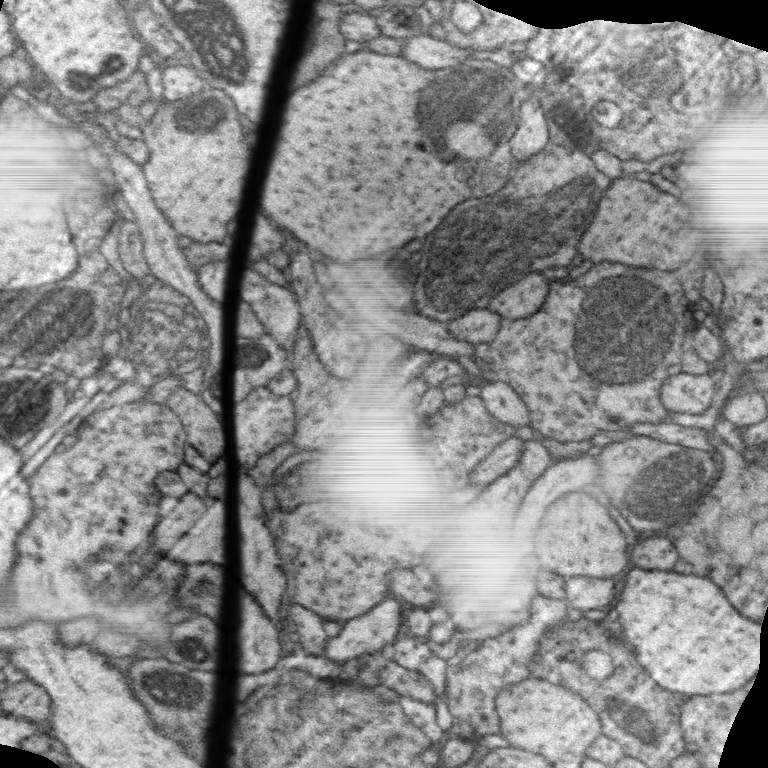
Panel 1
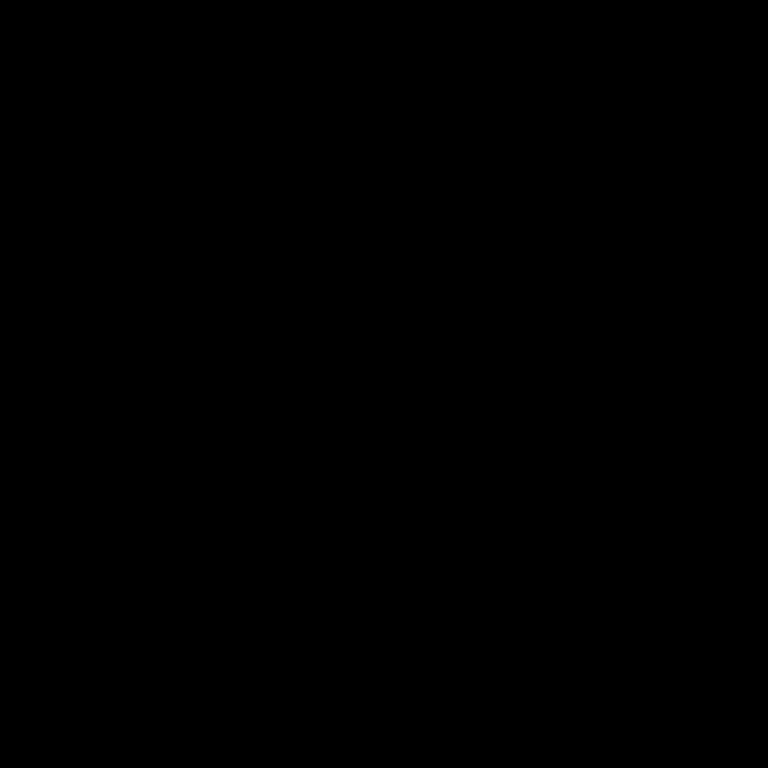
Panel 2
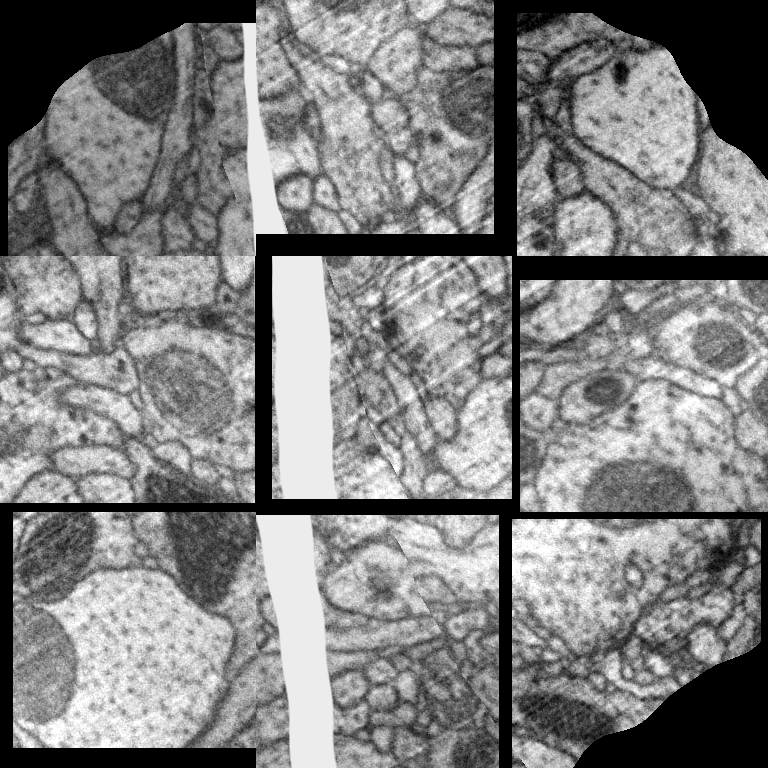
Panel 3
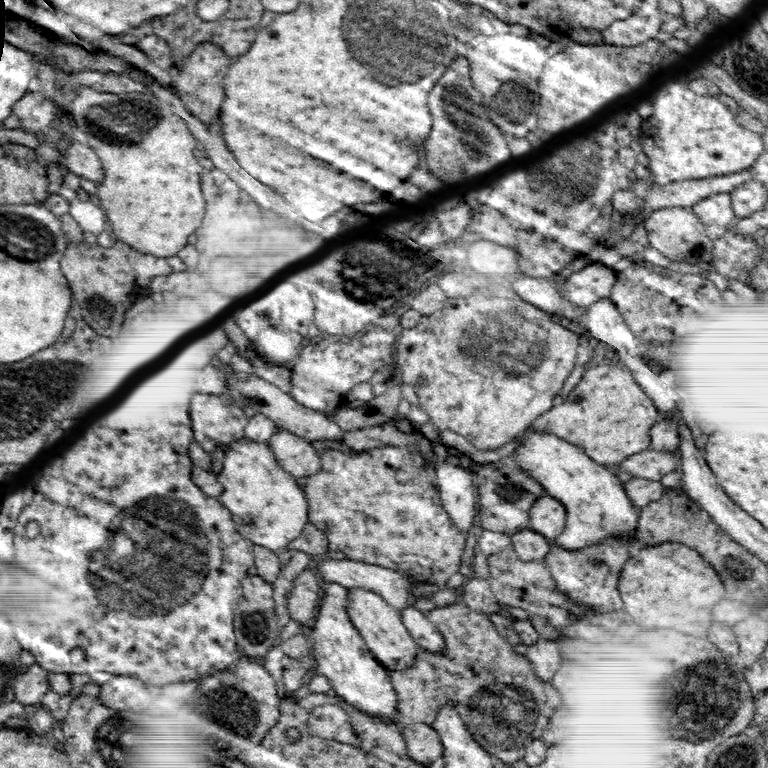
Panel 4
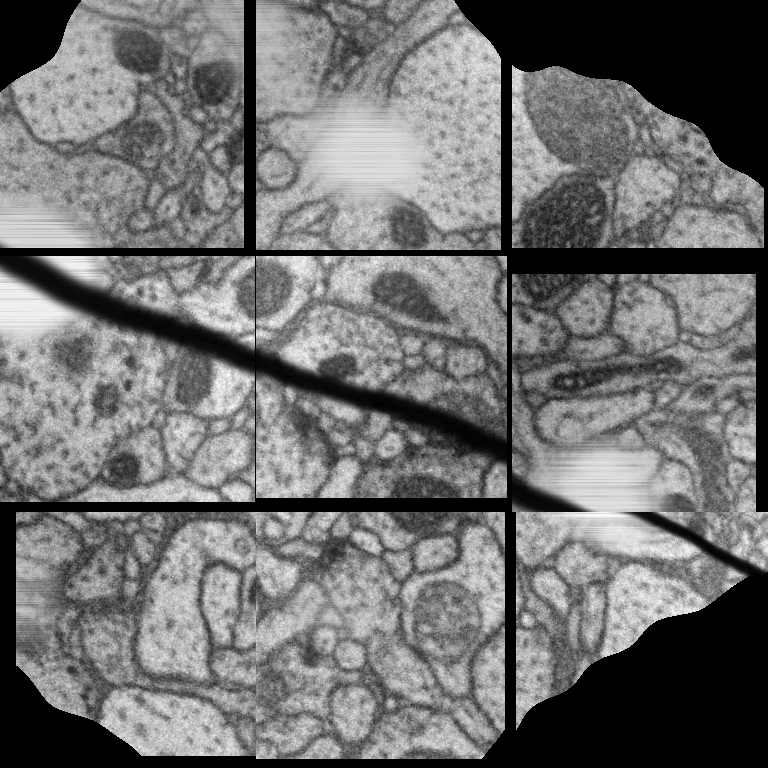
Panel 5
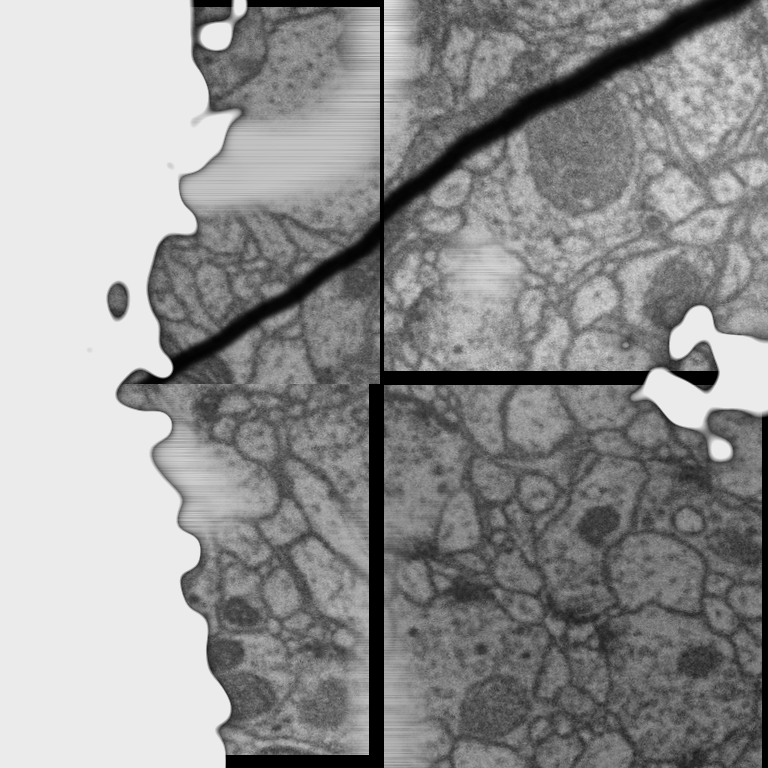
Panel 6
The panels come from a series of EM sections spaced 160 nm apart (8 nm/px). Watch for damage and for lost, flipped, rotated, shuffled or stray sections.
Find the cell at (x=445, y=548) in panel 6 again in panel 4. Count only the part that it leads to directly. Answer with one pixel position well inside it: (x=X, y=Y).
(x=457, y=489)

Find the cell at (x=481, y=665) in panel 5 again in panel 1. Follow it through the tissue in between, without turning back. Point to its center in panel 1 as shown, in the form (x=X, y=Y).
(x=542, y=716)

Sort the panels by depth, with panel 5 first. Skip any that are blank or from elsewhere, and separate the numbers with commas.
5, 3, 4, 6, 1

